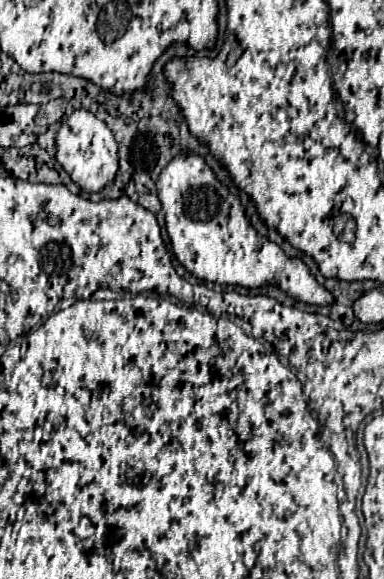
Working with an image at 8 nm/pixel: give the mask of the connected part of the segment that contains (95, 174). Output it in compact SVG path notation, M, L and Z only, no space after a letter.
M74 110L56 134L56 160L72 180L86 192L100 192L108 186L119 168L118 144L110 128L88 110Z

